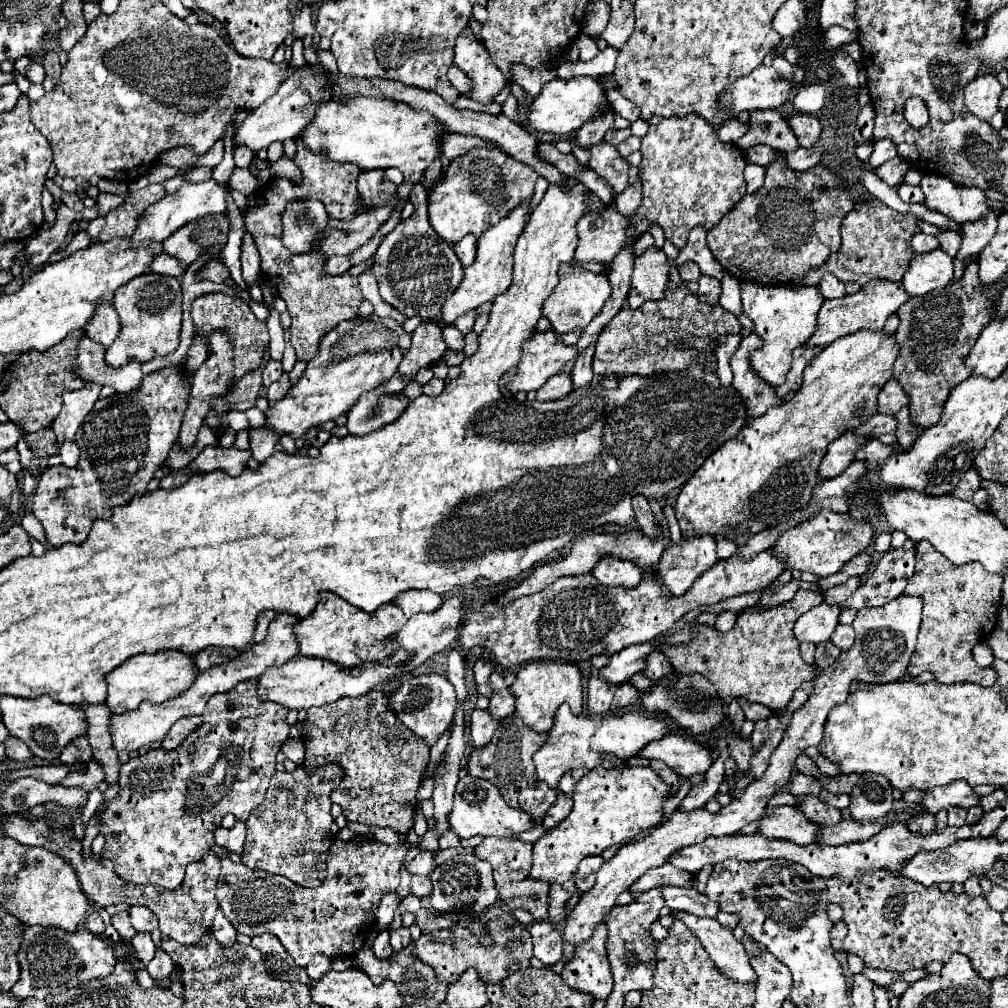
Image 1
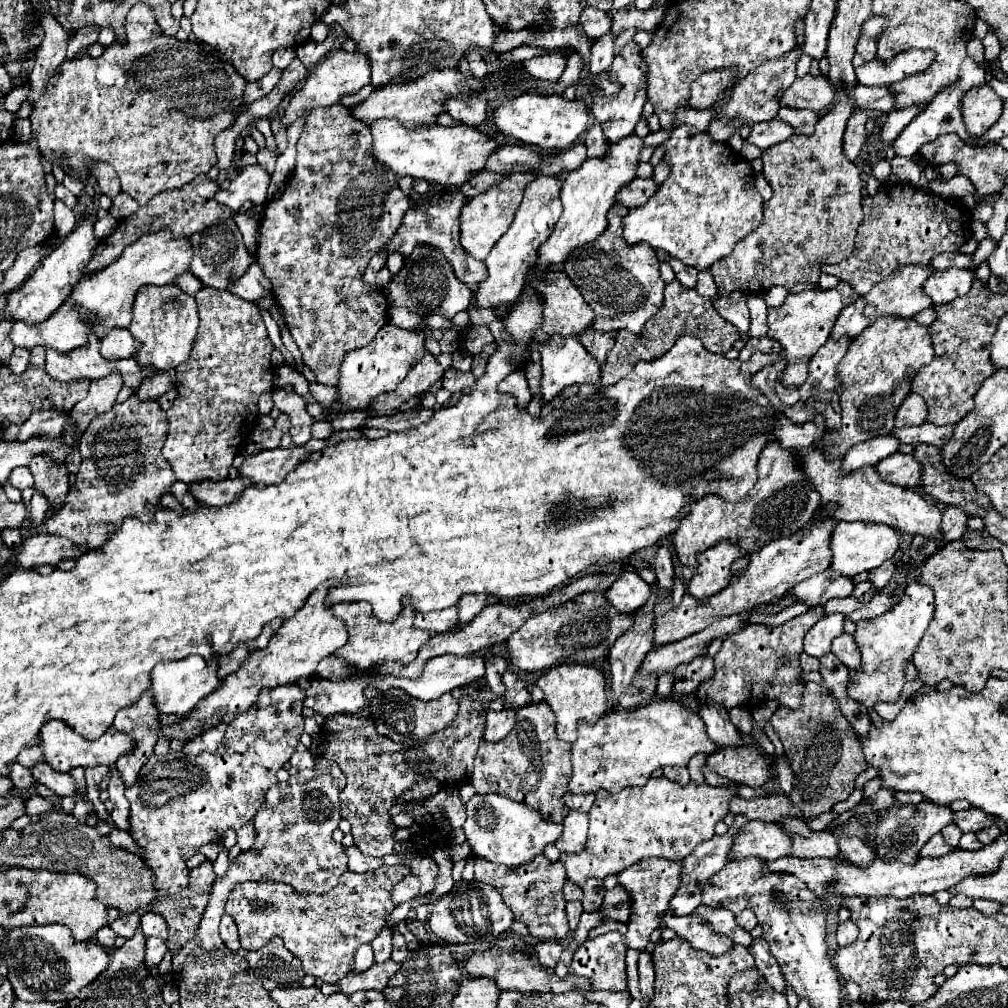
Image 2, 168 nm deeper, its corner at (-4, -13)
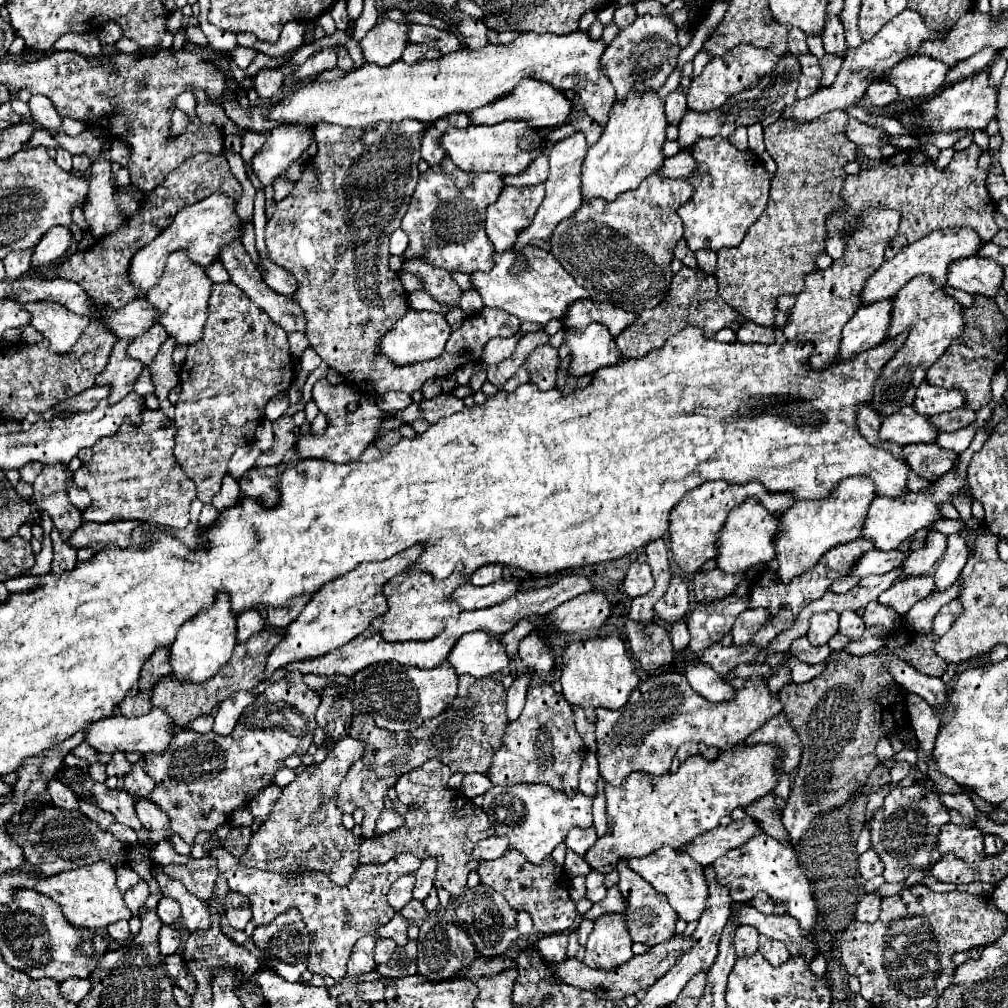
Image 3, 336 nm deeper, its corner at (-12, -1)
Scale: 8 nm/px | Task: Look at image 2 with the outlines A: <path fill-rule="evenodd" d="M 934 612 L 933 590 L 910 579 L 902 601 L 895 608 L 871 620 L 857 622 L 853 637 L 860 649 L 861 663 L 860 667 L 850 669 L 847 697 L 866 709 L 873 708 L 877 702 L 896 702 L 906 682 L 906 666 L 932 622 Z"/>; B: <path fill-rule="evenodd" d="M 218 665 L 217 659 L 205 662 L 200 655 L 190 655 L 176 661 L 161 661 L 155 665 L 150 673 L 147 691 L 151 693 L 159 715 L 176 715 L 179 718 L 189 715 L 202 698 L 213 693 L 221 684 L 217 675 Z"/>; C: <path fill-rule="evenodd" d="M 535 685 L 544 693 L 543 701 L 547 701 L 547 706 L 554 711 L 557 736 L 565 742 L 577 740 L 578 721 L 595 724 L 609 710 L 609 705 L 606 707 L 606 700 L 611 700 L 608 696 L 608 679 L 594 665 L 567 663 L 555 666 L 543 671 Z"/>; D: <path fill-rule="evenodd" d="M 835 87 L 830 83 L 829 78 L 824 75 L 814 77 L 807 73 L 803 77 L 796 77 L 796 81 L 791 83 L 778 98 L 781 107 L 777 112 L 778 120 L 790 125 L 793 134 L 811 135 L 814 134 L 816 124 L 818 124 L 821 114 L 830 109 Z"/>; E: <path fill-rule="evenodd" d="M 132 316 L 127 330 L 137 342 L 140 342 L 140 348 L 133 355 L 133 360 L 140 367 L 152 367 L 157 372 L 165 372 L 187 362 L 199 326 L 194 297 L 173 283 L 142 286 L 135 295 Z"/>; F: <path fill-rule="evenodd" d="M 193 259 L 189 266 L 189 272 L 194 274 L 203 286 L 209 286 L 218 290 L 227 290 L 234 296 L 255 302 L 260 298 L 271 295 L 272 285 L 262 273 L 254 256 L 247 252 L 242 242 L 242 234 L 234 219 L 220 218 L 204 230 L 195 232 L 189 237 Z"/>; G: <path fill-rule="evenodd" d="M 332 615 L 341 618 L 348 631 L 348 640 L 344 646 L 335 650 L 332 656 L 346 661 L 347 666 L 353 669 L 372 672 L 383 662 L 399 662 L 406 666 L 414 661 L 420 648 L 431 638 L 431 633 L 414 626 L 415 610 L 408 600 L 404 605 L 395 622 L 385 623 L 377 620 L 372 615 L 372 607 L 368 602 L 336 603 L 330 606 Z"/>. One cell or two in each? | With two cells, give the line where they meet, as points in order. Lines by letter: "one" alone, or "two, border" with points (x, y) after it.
A: one
B: one
C: one
D: two, border (781, 107), (811, 109), (820, 114)
E: one
F: two, border (254, 260), (244, 273), (236, 277), (227, 286), (227, 289)
G: one

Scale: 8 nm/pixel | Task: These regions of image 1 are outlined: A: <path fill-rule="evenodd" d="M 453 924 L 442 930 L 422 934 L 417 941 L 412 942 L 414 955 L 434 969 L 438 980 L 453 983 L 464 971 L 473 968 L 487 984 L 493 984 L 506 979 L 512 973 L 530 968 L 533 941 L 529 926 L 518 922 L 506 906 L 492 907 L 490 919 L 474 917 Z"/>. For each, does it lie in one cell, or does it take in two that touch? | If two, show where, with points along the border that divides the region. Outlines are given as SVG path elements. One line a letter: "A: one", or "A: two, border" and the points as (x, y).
A: one

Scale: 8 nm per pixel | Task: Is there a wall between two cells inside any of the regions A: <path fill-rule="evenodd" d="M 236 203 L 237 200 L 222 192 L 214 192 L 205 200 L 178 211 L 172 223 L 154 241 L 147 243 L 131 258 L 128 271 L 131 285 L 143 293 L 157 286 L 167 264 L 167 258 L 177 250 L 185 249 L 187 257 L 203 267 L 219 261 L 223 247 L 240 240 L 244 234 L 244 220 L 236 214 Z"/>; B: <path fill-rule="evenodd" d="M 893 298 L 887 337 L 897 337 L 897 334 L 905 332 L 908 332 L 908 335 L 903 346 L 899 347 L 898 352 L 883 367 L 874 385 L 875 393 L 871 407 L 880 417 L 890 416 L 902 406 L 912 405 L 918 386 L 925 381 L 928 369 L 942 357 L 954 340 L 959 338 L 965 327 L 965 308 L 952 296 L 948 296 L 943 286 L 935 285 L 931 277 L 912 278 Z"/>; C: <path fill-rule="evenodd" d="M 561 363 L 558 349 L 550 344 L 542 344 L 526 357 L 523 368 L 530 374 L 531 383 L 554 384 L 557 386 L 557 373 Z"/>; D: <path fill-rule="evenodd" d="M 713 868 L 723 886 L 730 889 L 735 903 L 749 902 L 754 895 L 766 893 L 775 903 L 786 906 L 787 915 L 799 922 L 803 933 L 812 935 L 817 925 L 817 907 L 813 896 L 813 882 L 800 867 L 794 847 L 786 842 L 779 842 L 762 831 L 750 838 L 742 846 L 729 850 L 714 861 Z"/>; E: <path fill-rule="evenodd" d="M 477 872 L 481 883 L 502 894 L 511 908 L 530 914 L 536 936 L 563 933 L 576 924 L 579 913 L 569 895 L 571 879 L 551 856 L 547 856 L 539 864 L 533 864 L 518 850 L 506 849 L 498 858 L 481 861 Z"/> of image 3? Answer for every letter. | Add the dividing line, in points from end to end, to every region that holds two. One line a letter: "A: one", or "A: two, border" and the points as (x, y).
A: one
B: one
C: one
D: one
E: one

